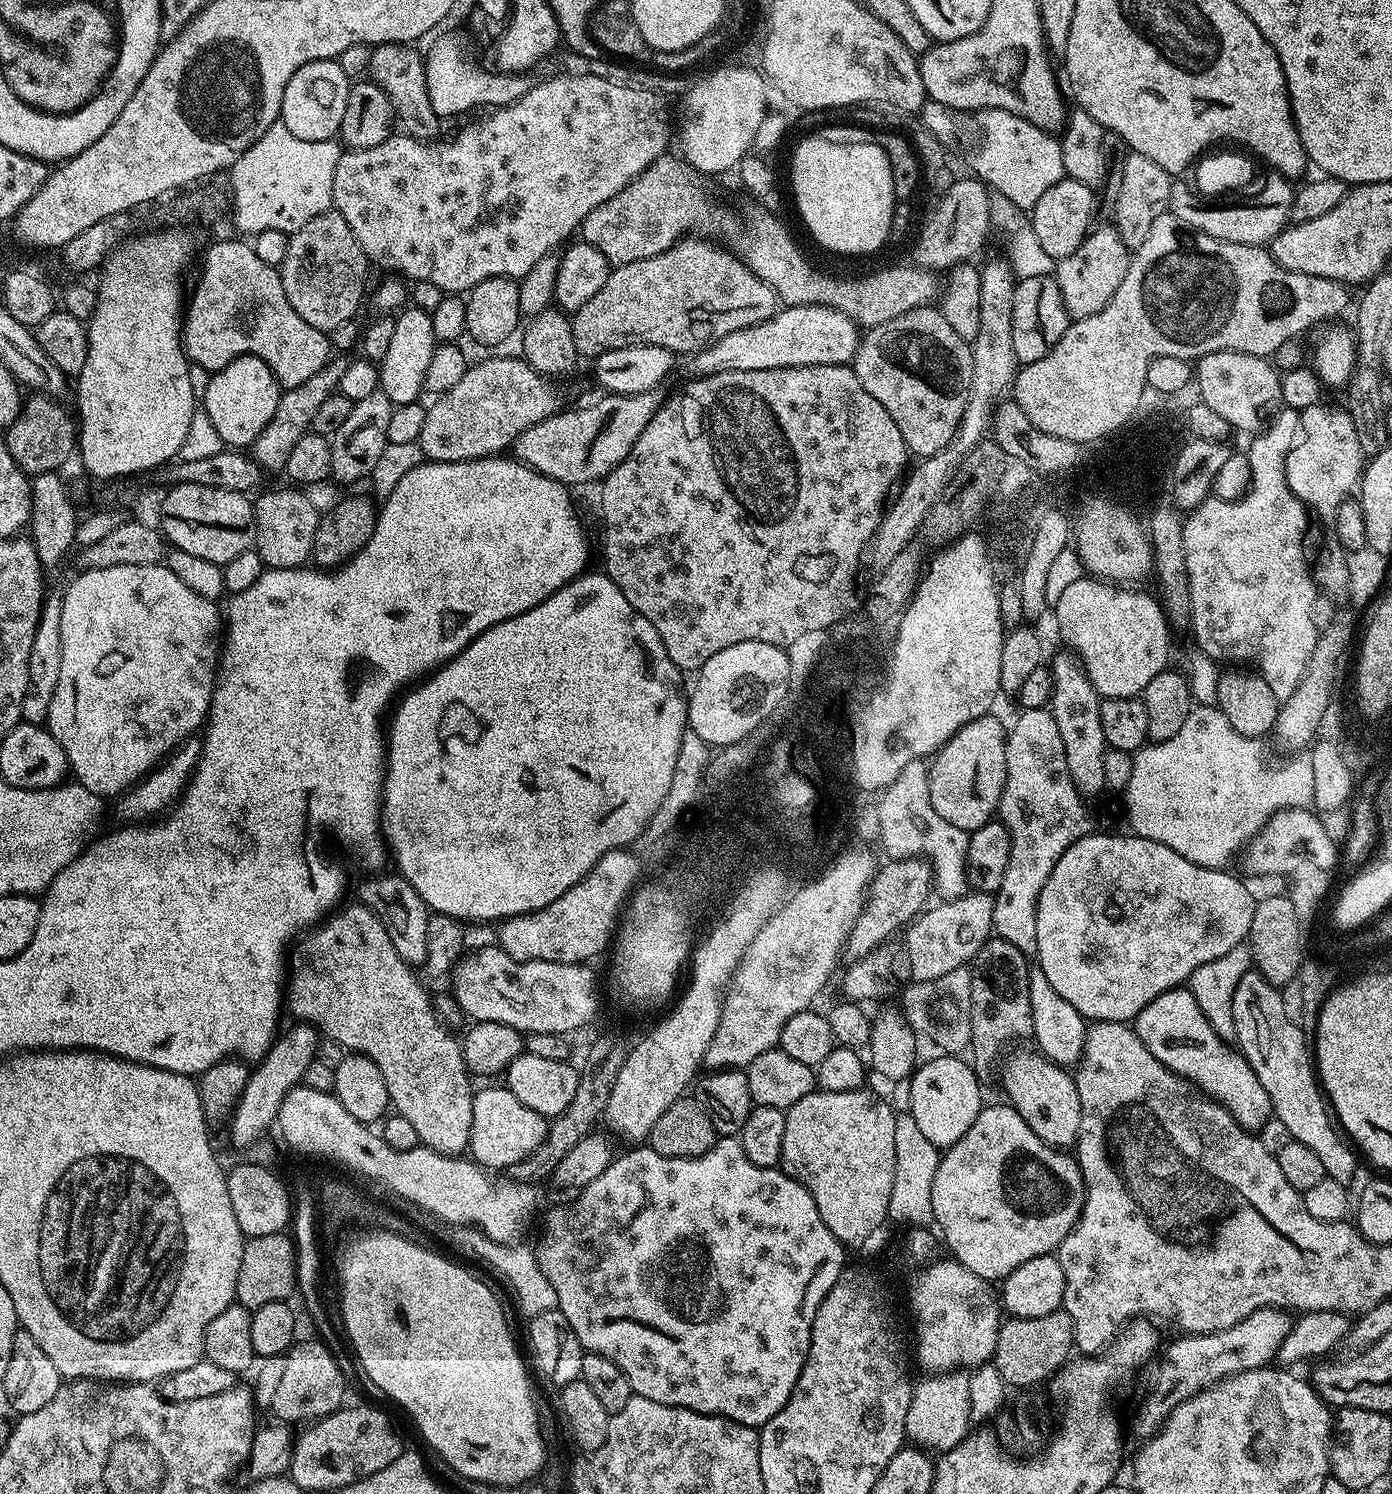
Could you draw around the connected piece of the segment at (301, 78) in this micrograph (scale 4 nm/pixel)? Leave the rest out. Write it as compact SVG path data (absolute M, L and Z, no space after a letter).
M339 59L306 62L306 66L294 70L294 78L286 82L279 120L302 142L331 140L339 133L350 87L350 79L340 63Z

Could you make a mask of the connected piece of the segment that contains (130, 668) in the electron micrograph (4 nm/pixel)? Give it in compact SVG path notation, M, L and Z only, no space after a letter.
M163 563L84 568L81 573L69 588L63 589L62 666L58 666L58 686L54 686L54 698L50 698L46 727L66 752L74 780L98 797L116 798L144 779L151 769L189 739L196 727L199 729L207 721L212 690L216 686L218 657L222 651L222 612L216 609L217 605L213 601L202 598L202 594L194 594L194 590L190 590L190 586L186 586L186 582L182 582L182 578L178 578L178 574L174 574Z

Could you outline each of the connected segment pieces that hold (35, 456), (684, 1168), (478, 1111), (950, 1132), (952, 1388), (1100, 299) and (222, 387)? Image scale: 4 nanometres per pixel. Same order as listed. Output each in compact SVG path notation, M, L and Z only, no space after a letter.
M32 394L23 401L16 421L8 425L2 439L10 450L10 458L29 477L63 469L68 459L73 459L78 448L78 424L73 413L63 408L57 399L43 394Z
M720 1136L714 1147L706 1150L706 1154L694 1158L666 1158L647 1146L632 1146L629 1148L632 1148L629 1152L624 1152L621 1156L619 1153L613 1159L612 1165L606 1170L602 1170L602 1174L598 1174L598 1178L594 1178L594 1182L590 1182L585 1188L579 1189L577 1196L580 1197L573 1204L564 1204L561 1208L550 1209L548 1217L544 1220L544 1237L541 1238L540 1245L535 1246L534 1253L540 1271L547 1282L554 1286L557 1295L556 1308L564 1315L566 1322L570 1322L570 1330L574 1330L574 1334L578 1334L578 1342L582 1345L584 1351L602 1354L606 1358L610 1358L610 1362L617 1364L622 1370L622 1374L626 1374L635 1395L650 1398L650 1402L662 1402L666 1406L682 1406L702 1414L725 1416L728 1420L758 1430L763 1424L770 1422L770 1418L774 1418L774 1414L778 1414L778 1410L782 1410L782 1406L786 1406L786 1402L790 1402L790 1394L798 1382L798 1374L802 1374L802 1366L806 1362L810 1350L810 1334L814 1326L814 1316L818 1314L818 1308L822 1306L822 1300L826 1298L826 1294L830 1294L830 1286L834 1286L834 1282L838 1282L838 1278L845 1275L845 1245L841 1244L838 1238L834 1238L834 1234L830 1234L830 1226L826 1226L826 1222L822 1222L822 1214L818 1214L818 1206L814 1206L814 1198L810 1198L810 1190L806 1190L806 1186L802 1186L794 1177L789 1176L779 1167L754 1166L754 1162L750 1162L750 1158L746 1158L746 1150L742 1150L742 1142L736 1136Z
M506 1086L484 1088L481 1092L479 1089L473 1095L472 1105L474 1106L474 1118L470 1126L470 1138L472 1139L470 1156L485 1170L508 1169L510 1165L524 1160L531 1152L538 1150L538 1146L542 1146L542 1142L548 1137L549 1121L542 1114L530 1110L530 1106L526 1106L526 1102L518 1102L518 1098L514 1098L514 1094Z
M936 1054L933 1060L928 1060L913 1071L911 1114L914 1122L926 1133L926 1138L934 1142L934 1146L946 1150L970 1126L974 1126L974 1118L978 1118L982 1107L980 1101L981 1077L976 1075L976 1069L967 1059L956 1054Z
M953 1370L939 1374L928 1374L912 1385L910 1410L906 1410L906 1436L915 1447L932 1454L943 1454L961 1444L973 1427L970 1418L969 1373Z
M1115 227L1100 228L1089 231L1088 236L1065 260L1055 265L1054 275L1058 282L1058 290L1062 290L1062 302L1066 306L1072 320L1090 318L1090 314L1098 314L1114 298L1114 290L1122 286L1126 278L1130 249L1122 242Z
M236 356L225 368L209 375L202 388L202 410L209 416L224 446L244 450L266 428L266 422L274 418L281 391L276 375L262 358Z

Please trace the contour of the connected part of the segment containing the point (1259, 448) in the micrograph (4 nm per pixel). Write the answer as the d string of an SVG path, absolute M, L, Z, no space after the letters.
M1281 407L1280 413L1276 417L1273 415L1267 421L1265 428L1258 432L1253 440L1246 455L1250 471L1250 483L1247 492L1239 500L1217 500L1209 498L1187 513L1184 520L1184 533L1182 542L1186 550L1186 570L1188 571L1188 585L1190 586L1190 602L1192 603L1192 618L1190 621L1190 632L1196 635L1195 647L1201 652L1205 652L1211 660L1223 662L1223 660L1245 660L1245 665L1251 666L1259 675L1264 677L1264 681L1274 690L1274 698L1281 702L1290 698L1294 690L1298 690L1298 684L1302 682L1302 676L1306 666L1310 662L1310 654L1314 654L1314 646L1318 639L1318 617L1315 615L1315 604L1318 601L1318 587L1310 571L1310 560L1304 557L1304 535L1308 532L1309 509L1291 492L1287 484L1287 476L1284 473L1284 460L1290 454L1293 445L1298 440L1298 429L1300 427L1300 412L1295 408Z

